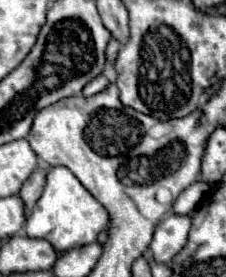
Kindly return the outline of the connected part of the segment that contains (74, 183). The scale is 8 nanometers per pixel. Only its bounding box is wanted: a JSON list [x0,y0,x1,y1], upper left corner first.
[26,166,108,254]

